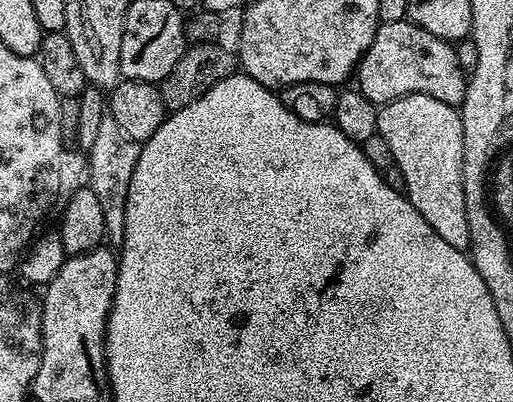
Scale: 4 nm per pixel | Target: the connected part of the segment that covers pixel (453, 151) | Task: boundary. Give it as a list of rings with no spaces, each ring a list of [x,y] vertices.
[[[406,94],[379,111],[377,133],[393,148],[393,160],[405,176],[406,195],[420,219],[441,236],[443,245],[466,251],[470,244],[462,182],[463,133],[456,107],[428,94]]]

